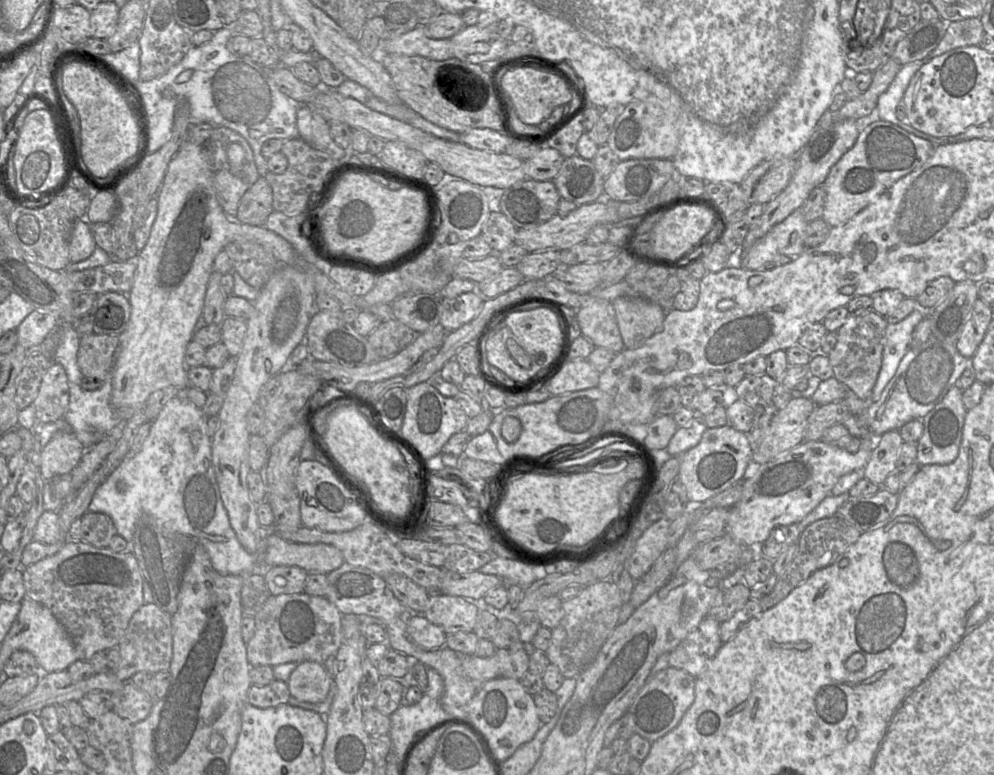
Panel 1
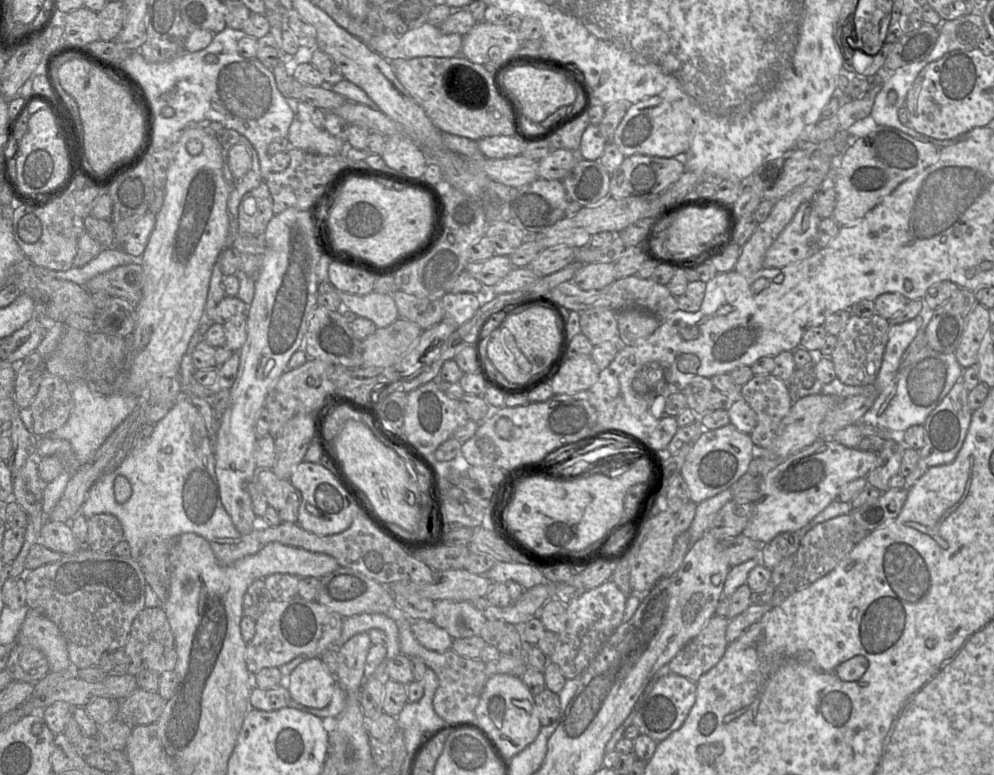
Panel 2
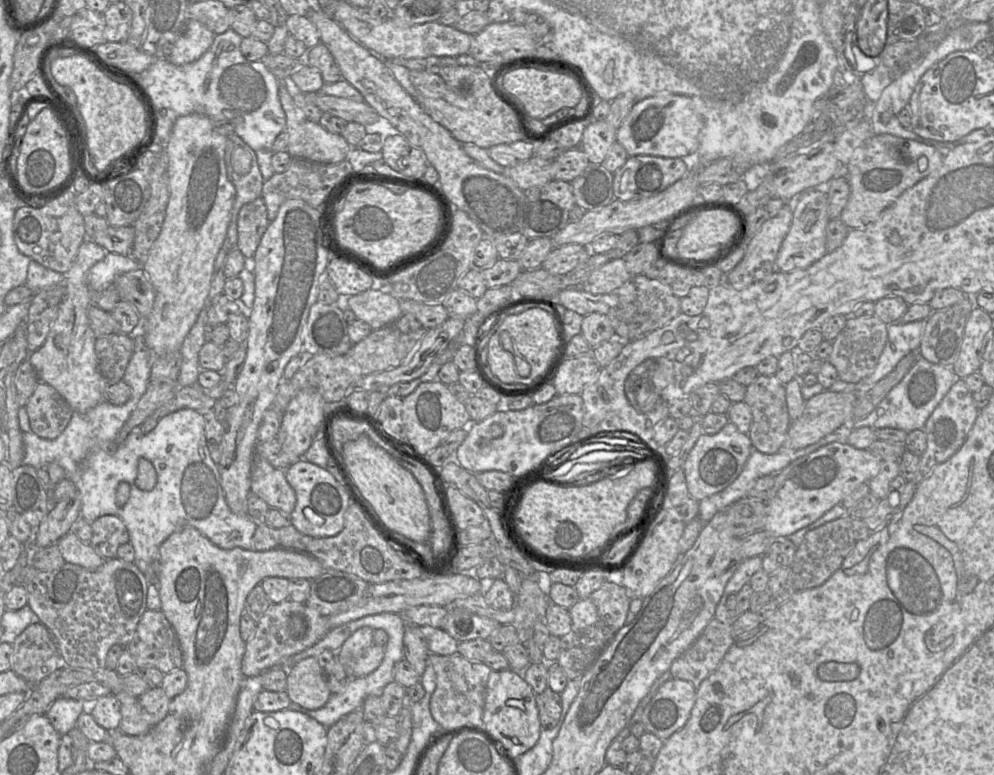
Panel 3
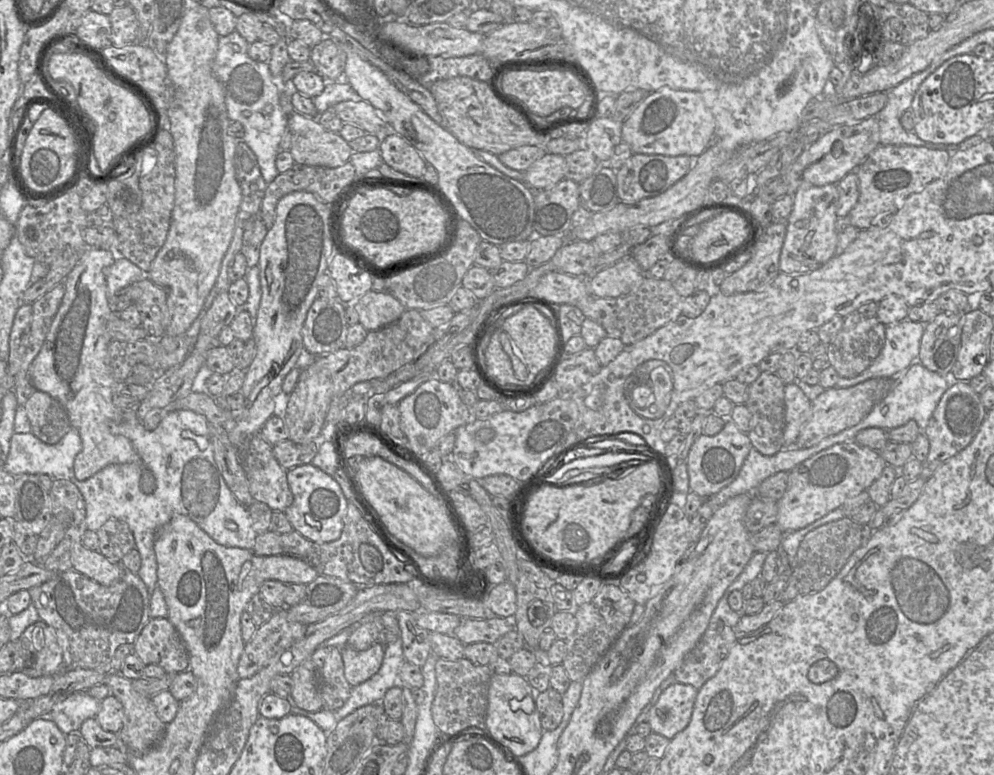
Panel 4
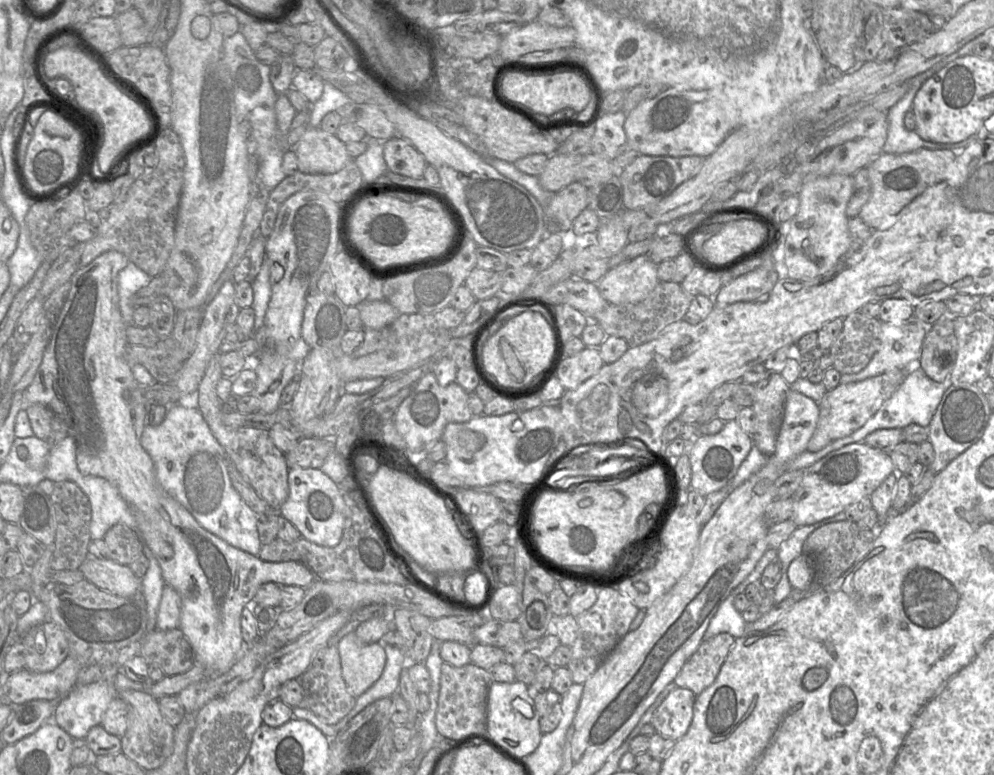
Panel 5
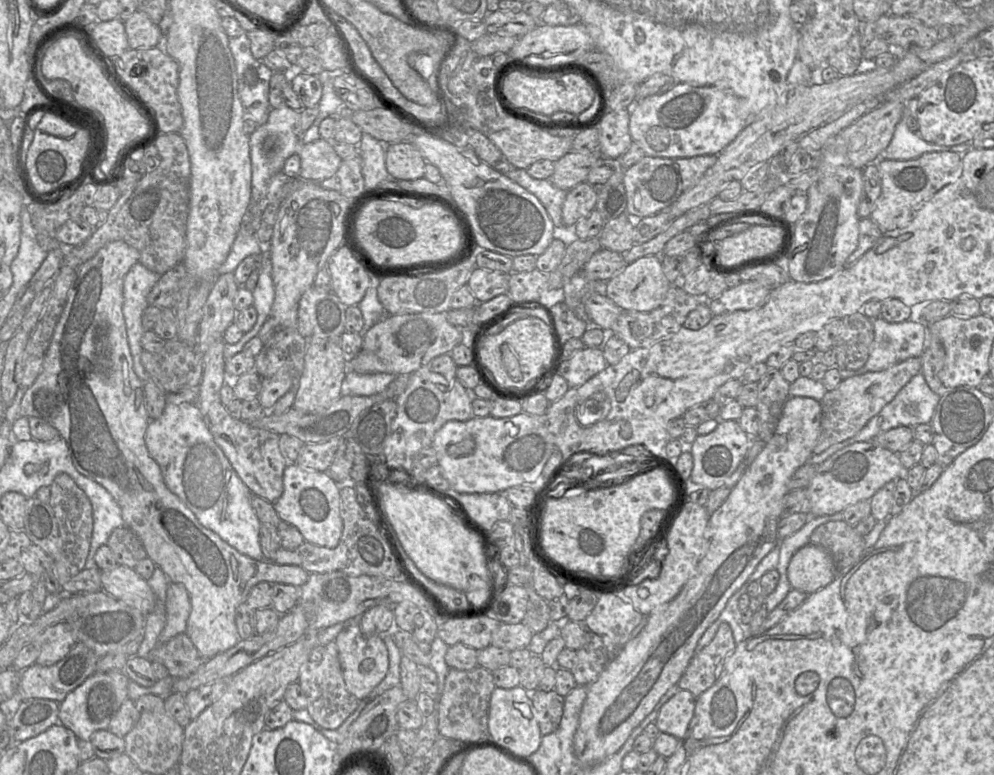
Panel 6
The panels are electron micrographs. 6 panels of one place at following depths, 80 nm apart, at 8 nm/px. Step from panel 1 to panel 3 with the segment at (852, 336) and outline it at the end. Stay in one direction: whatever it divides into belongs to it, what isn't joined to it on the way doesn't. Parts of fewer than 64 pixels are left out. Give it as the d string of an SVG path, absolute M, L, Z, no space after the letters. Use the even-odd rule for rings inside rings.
M876 315L847 319L844 328L832 341L832 350L827 359L837 370L838 379L856 383L870 376L875 370L887 337L887 324Z

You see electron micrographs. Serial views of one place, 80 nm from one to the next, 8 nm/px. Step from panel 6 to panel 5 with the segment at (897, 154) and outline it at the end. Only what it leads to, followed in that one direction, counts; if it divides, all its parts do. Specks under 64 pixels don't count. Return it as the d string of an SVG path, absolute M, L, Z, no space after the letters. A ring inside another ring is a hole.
M941 62L935 67L916 75L909 81L906 94L887 111L888 133L883 146L883 152L889 154L903 154L922 148L929 150L964 149L977 138L968 138L958 143L933 143L923 140L915 131L909 131L904 125L905 114L912 109L914 98L924 82L941 70Z

